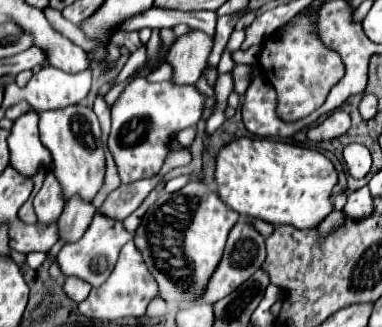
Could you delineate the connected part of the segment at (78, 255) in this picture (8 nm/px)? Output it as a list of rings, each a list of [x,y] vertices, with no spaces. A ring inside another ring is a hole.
[[[96,211],[94,221],[90,223],[86,235],[84,235],[76,245],[74,245],[74,243],[72,243],[72,245],[64,245],[62,251],[58,253],[56,261],[58,261],[58,265],[60,265],[60,269],[62,269],[62,273],[64,273],[66,277],[68,277],[68,275],[74,275],[74,277],[80,277],[80,279],[92,283],[94,287],[98,287],[98,285],[102,285],[102,283],[106,281],[106,277],[108,277],[112,265],[116,263],[116,259],[118,259],[124,243],[128,243],[132,237],[134,237],[134,233],[124,231],[122,221],[104,217],[104,213]],[[96,257],[104,257],[104,259],[108,261],[108,269],[106,269],[106,271],[102,271],[102,273],[94,273],[94,271],[92,271],[92,259],[96,259]]]

